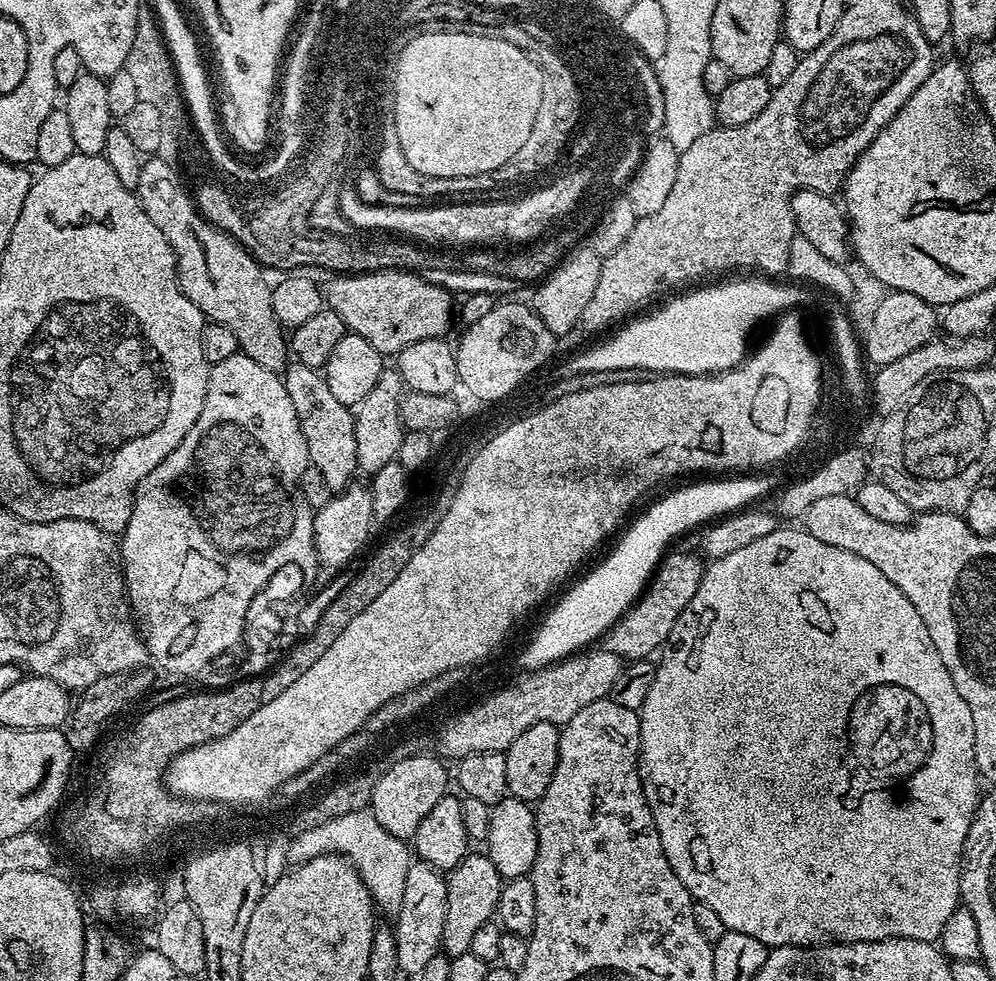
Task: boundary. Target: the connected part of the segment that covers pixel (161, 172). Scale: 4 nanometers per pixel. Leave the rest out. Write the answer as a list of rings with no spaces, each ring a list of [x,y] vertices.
[[[153,155],[145,159],[142,174],[138,177],[138,186],[134,191],[146,218],[150,218],[150,222],[154,222],[158,230],[162,230],[162,238],[166,238],[176,255],[176,274],[180,289],[211,323],[221,324],[232,331],[236,347],[243,355],[249,356],[266,370],[283,373],[290,360],[290,344],[286,339],[285,329],[276,321],[272,309],[272,289],[269,281],[264,281],[264,276],[256,265],[257,257],[244,245],[235,242],[227,231],[224,233],[222,229],[215,228],[210,221],[204,220],[203,214],[196,209],[183,178],[174,169],[176,168],[162,157]]]

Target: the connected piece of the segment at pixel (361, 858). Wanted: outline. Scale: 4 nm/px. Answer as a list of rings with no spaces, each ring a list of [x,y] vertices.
[[[365,808],[330,819],[320,826],[295,835],[290,842],[288,861],[293,865],[302,864],[310,858],[325,855],[344,855],[351,859],[360,872],[364,885],[370,890],[373,903],[388,918],[395,918],[401,910],[403,891],[406,890],[407,871],[412,863],[409,845],[390,834]]]

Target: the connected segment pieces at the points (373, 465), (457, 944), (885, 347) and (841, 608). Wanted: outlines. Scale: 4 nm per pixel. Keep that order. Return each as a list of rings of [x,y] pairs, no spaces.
[[[385,367],[378,382],[374,382],[374,390],[370,390],[370,394],[366,394],[364,401],[355,409],[354,446],[356,467],[361,473],[375,474],[382,470],[382,466],[396,459],[406,431],[402,419],[402,397],[405,392],[406,385],[400,373],[395,367]]]
[[[472,850],[462,858],[462,862],[458,862],[456,868],[447,873],[446,879],[448,881],[446,886],[446,924],[442,926],[442,952],[449,958],[455,958],[469,951],[468,947],[470,941],[474,938],[475,931],[479,927],[489,924],[493,917],[497,915],[496,907],[500,897],[502,877],[498,874],[494,862],[490,862],[488,855],[483,851]]]
[[[889,291],[876,304],[872,312],[872,321],[868,329],[862,332],[862,352],[867,363],[872,366],[889,364],[897,358],[903,358],[918,346],[926,346],[938,332],[938,312],[933,305],[928,304],[918,294],[909,292]]]
[[[777,526],[766,538],[758,538],[758,542],[750,542],[750,546],[742,546],[742,550],[734,550],[734,554],[726,554],[726,558],[711,561],[702,574],[702,582],[698,582],[698,590],[694,590],[694,598],[690,598],[690,606],[678,614],[678,622],[674,622],[674,630],[670,634],[666,648],[668,656],[661,655],[654,674],[654,682],[650,686],[650,694],[646,702],[638,709],[640,714],[640,780],[644,783],[644,797],[650,806],[650,812],[656,823],[658,838],[664,847],[666,862],[678,874],[682,886],[691,891],[699,903],[710,906],[718,918],[722,918],[725,929],[738,934],[750,934],[750,938],[758,938],[769,950],[782,946],[810,948],[821,944],[857,944],[858,942],[874,942],[890,938],[910,938],[911,940],[939,941],[942,926],[946,926],[946,918],[954,914],[960,904],[960,866],[964,855],[964,843],[976,817],[978,795],[976,796],[976,759],[974,758],[974,718],[970,714],[970,706],[962,694],[958,694],[958,686],[954,686],[954,678],[950,678],[950,670],[946,670],[946,662],[942,662],[934,642],[930,638],[930,630],[926,630],[926,622],[914,610],[914,602],[878,570],[866,558],[858,558],[858,554],[850,554],[850,550],[838,550],[838,546],[826,546],[826,542],[818,542],[814,534],[803,527]]]

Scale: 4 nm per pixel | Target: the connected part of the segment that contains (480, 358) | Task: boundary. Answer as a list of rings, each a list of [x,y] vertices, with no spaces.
[[[497,303],[482,318],[467,325],[460,345],[455,345],[456,375],[468,392],[480,392],[480,396],[508,397],[508,388],[522,377],[541,371],[551,361],[548,348],[552,348],[552,332],[542,326],[542,318],[527,303]]]

